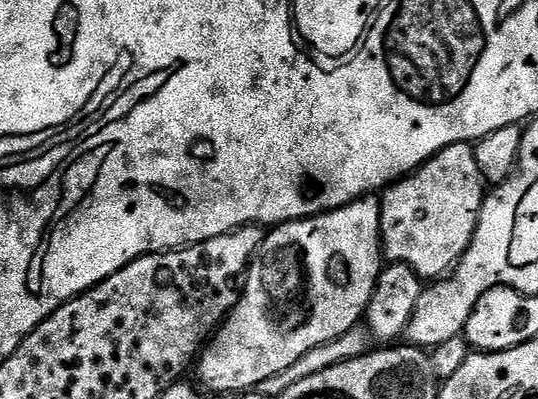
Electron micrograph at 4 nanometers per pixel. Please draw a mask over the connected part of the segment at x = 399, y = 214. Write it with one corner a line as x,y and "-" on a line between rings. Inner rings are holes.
455,143
433,155
410,175
397,179
380,199
380,246
385,260
405,263
424,281
447,276
460,262
474,233
484,204
486,184
478,169
476,149
472,143

